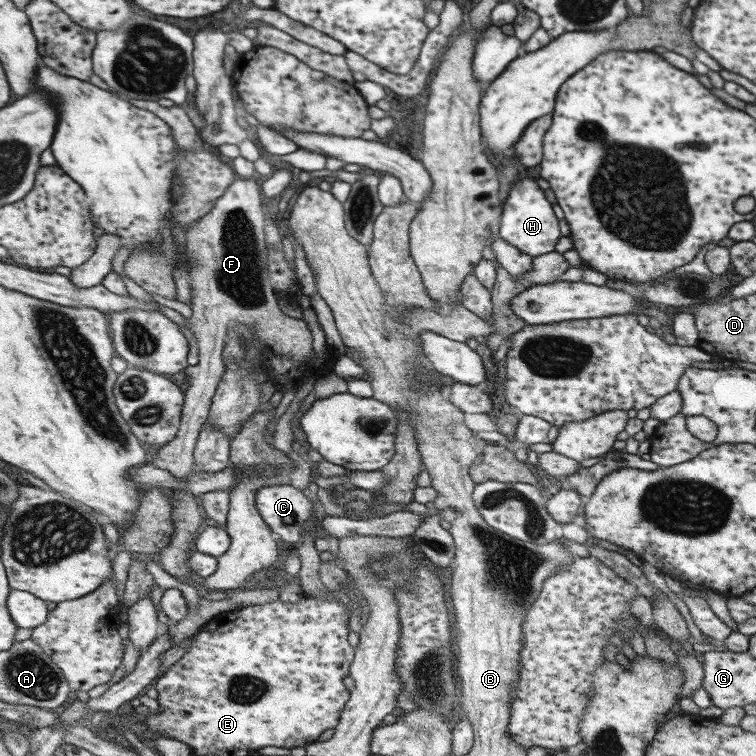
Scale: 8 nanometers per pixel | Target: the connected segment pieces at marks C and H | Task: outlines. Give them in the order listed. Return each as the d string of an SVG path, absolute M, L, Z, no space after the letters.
M289 484L261 487L255 493L255 508L280 542L296 542L301 526L314 506Z
M525 177L512 185L502 204L502 212L503 215L499 218L498 237L505 240L506 244L531 258L547 255L547 252L553 250L553 246L557 246L558 239L561 238L557 220L551 212L549 202L543 198L543 192L531 177Z

